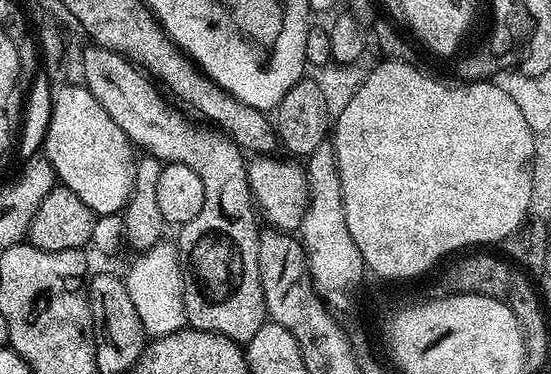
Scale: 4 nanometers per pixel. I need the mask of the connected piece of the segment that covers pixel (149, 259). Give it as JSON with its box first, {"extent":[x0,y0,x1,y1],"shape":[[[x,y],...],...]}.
{"extent":[125,242,187,337],"shape":[[[158,242],[146,251],[140,251],[132,262],[131,269],[125,272],[129,298],[137,309],[137,318],[141,318],[141,326],[148,337],[168,336],[179,332],[187,324],[187,311],[183,297],[183,271],[179,265],[179,249],[174,243]]]}

